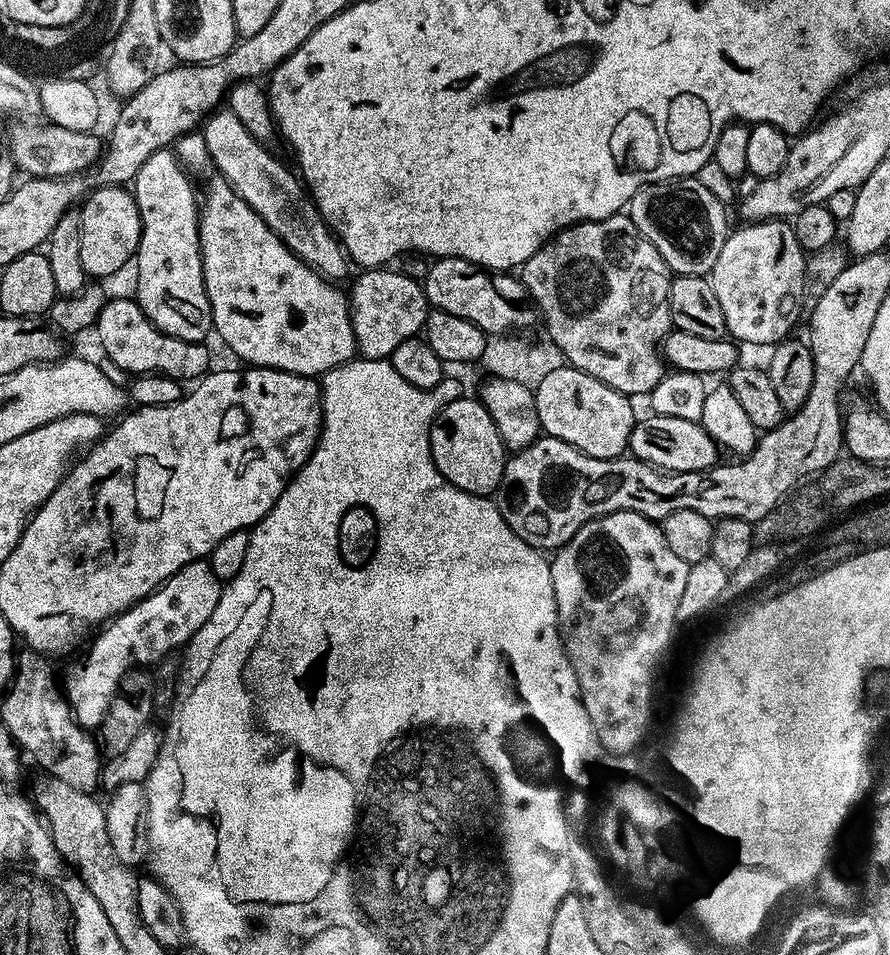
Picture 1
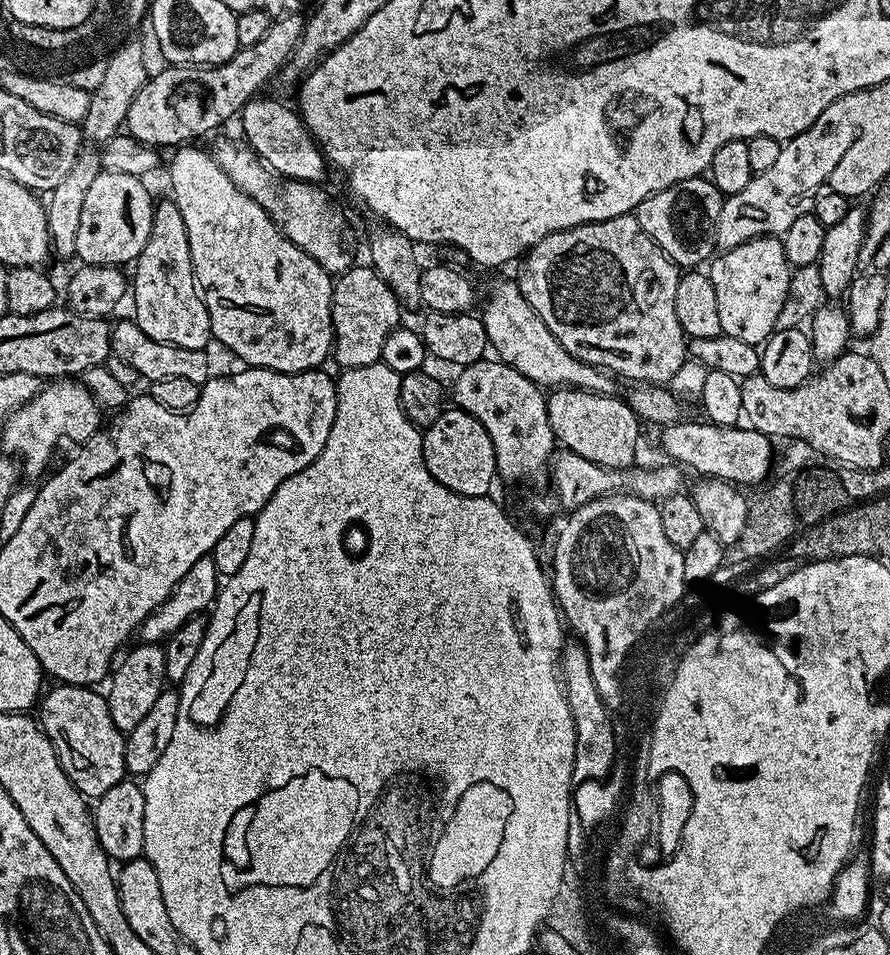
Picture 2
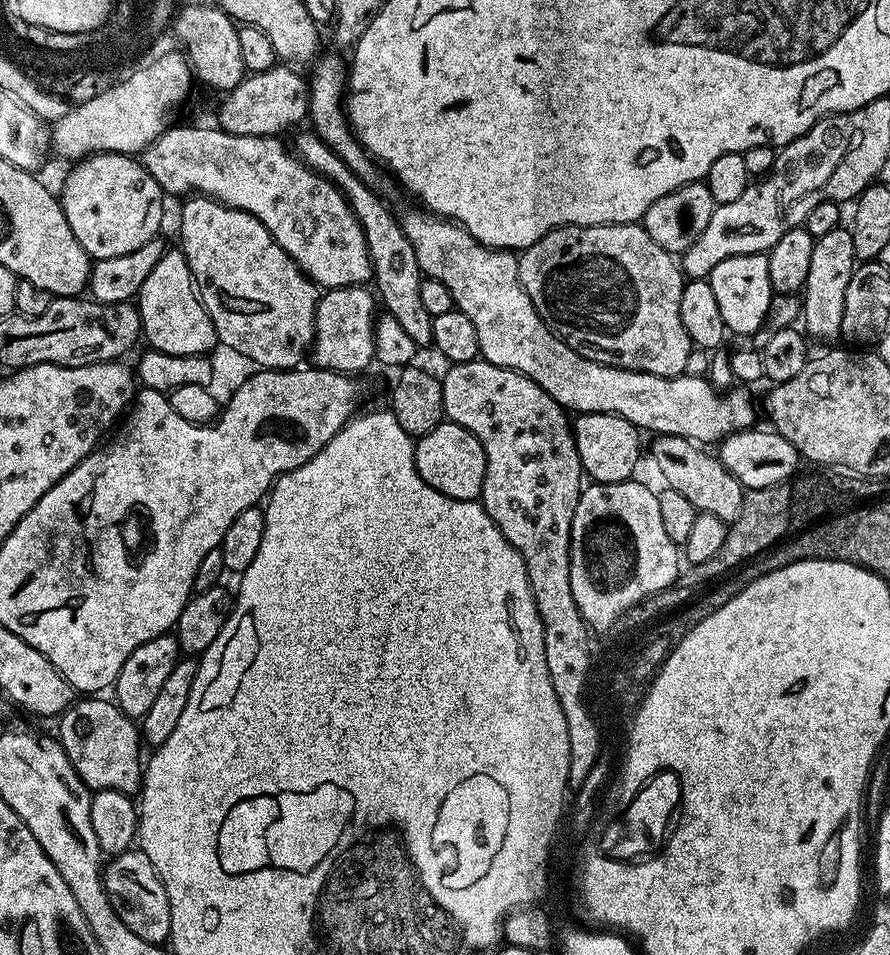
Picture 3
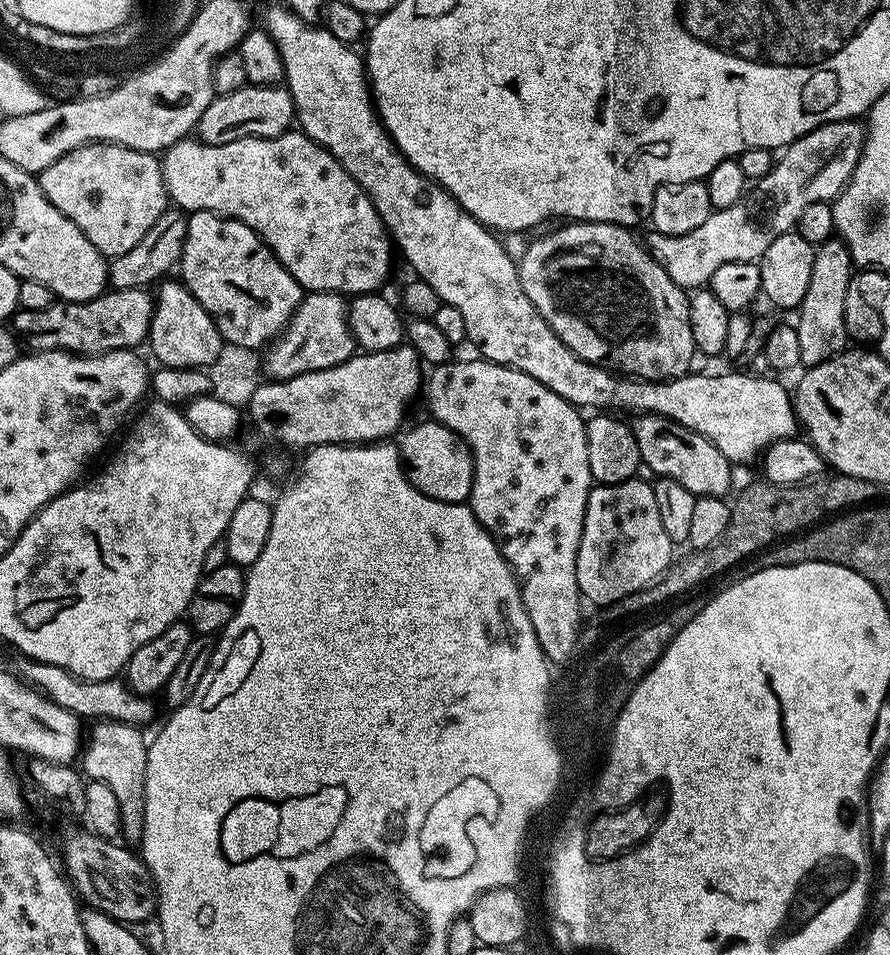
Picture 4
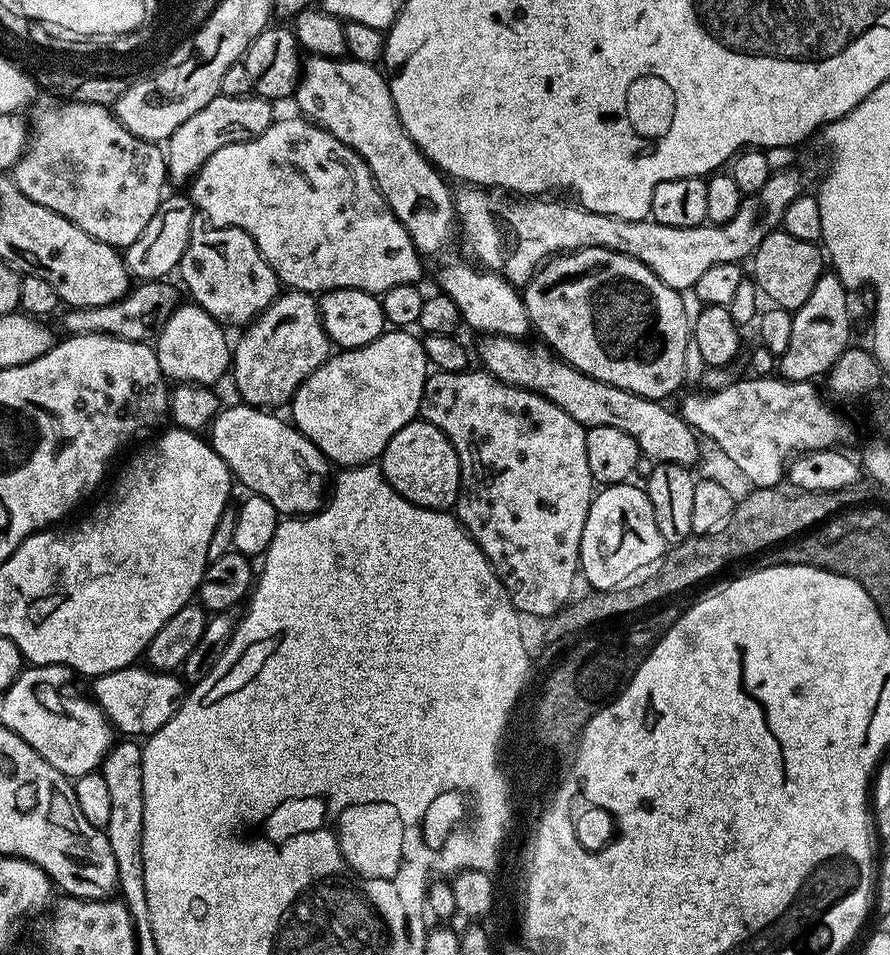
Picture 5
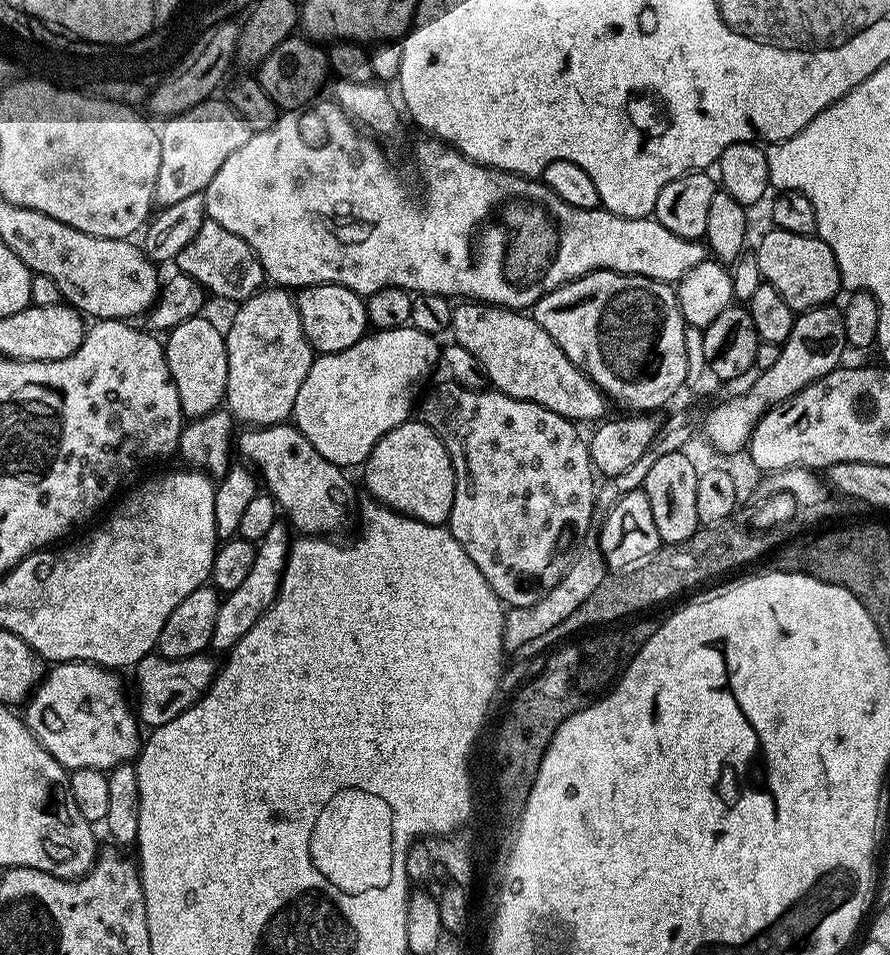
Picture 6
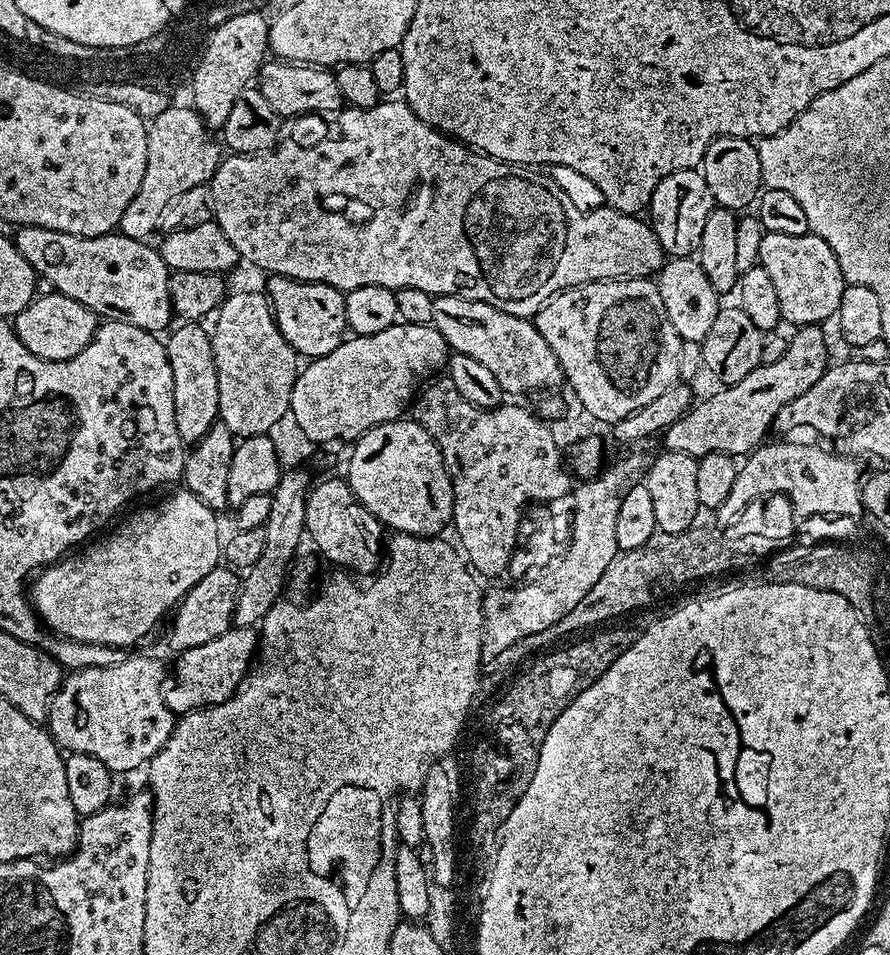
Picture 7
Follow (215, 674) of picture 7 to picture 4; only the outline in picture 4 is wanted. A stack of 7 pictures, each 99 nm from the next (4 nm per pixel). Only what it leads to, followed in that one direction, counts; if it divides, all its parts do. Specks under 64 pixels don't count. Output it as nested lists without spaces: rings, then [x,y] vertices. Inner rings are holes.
[[[37,660],[25,663],[25,665],[22,676],[31,687],[43,692],[49,700],[53,700],[58,706],[70,710],[75,716],[85,721],[113,720],[143,729],[144,724],[150,723],[156,716],[153,701],[149,697],[130,690],[123,679],[79,680],[74,674],[64,672],[58,666],[50,666]]]

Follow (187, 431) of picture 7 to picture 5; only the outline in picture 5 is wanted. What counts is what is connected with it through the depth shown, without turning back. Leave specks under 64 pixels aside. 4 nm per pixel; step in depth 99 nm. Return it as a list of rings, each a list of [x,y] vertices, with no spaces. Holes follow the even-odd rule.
[[[195,302],[181,303],[170,314],[166,326],[162,326],[160,335],[154,341],[158,366],[162,366],[165,377],[169,381],[182,384],[206,384],[209,386],[219,385],[219,380],[229,375],[232,362],[233,349],[230,347],[230,340],[224,337],[225,329],[206,310],[202,310]]]

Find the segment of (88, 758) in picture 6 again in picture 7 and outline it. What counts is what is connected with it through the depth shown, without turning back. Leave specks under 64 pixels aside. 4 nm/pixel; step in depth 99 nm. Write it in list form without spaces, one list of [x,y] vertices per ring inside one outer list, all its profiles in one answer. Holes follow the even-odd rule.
[[[132,654],[125,655],[122,662],[118,662],[114,666],[106,666],[105,668],[78,668],[69,671],[67,675],[60,681],[60,688],[54,694],[52,705],[48,708],[48,718],[46,727],[53,740],[65,753],[71,754],[77,752],[78,754],[90,754],[94,758],[98,758],[98,762],[102,762],[114,774],[120,772],[132,772],[135,768],[143,769],[149,760],[154,758],[154,754],[158,754],[158,750],[164,748],[164,743],[170,738],[174,727],[174,713],[169,710],[164,704],[164,690],[166,687],[166,664],[160,660],[155,660],[152,656],[132,656]]]

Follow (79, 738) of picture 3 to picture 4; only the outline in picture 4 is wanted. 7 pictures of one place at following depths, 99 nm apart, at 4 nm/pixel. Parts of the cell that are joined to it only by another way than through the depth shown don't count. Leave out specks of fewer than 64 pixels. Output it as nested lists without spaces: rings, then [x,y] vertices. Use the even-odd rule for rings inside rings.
[[[102,720],[93,723],[91,728],[92,733],[89,736],[87,733],[86,743],[82,748],[83,775],[88,780],[97,780],[110,786],[114,798],[118,798],[123,839],[139,842],[146,822],[146,758],[149,741],[146,736],[144,740],[145,733],[141,729],[122,722]]]

